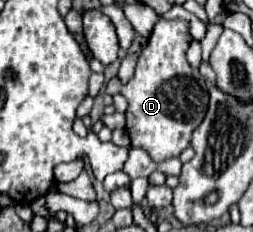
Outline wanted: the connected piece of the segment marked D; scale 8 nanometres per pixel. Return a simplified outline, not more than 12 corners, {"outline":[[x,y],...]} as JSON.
{"outline":[[159,19],[127,101],[131,147],[179,157],[209,93],[189,27]]}

